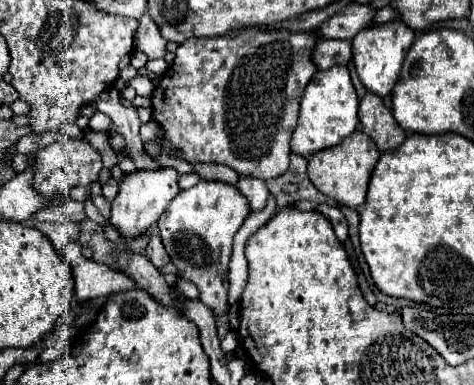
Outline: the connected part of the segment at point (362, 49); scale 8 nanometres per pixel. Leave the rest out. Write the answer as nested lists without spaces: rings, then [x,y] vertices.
[[[400,20],[394,22],[386,22],[386,24],[370,24],[368,28],[362,28],[362,32],[358,32],[352,40],[352,60],[356,64],[356,72],[362,80],[362,84],[378,94],[378,96],[386,96],[392,92],[396,80],[398,80],[398,72],[402,66],[402,60],[410,48],[414,40],[414,30],[404,26]]]

